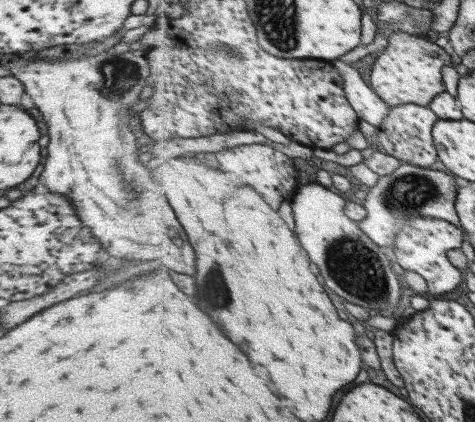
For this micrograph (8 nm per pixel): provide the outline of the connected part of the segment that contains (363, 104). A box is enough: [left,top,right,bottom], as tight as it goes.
[333,59,391,128]

